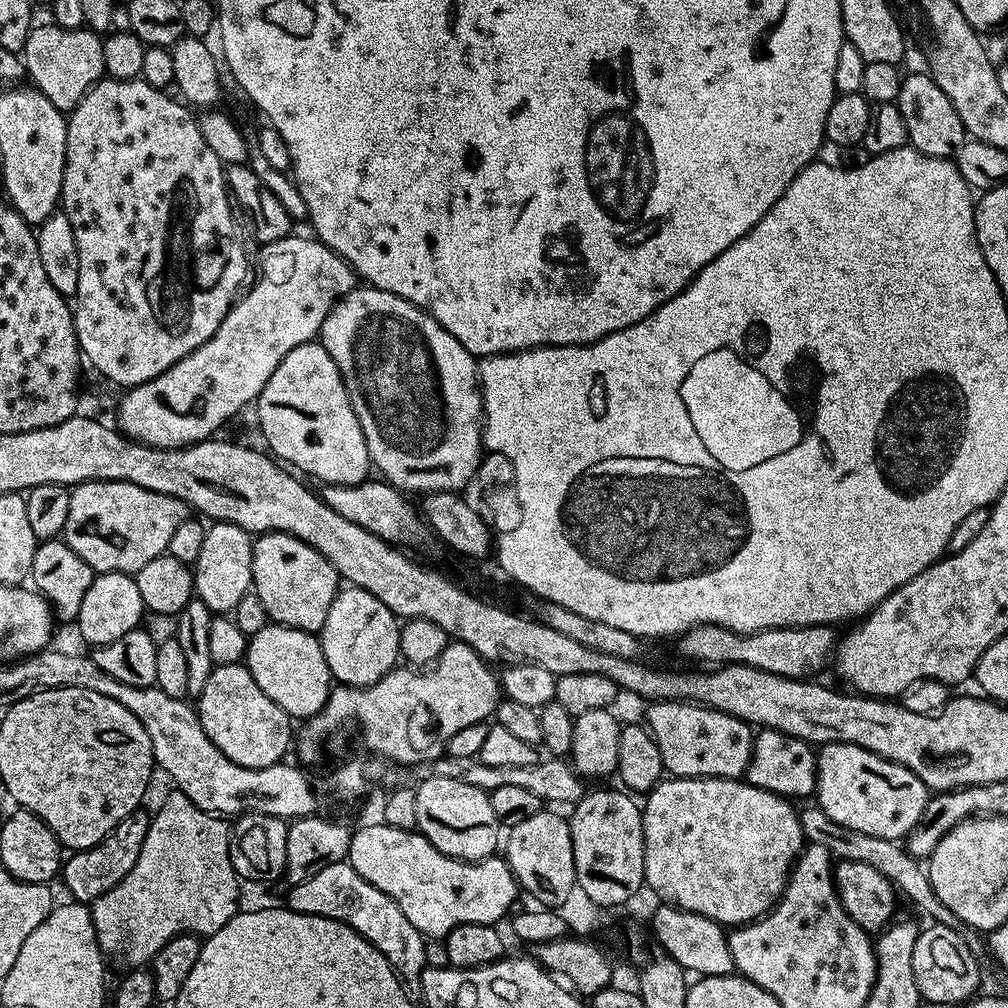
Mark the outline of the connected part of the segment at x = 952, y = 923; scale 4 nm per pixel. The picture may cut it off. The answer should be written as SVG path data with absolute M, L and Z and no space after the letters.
M819 806L799 809L800 825L804 831L805 841L809 844L826 846L830 854L837 860L849 860L850 862L866 862L866 866L874 866L878 874L882 874L896 888L901 897L904 896L933 924L941 924L947 928L959 929L960 920L934 894L934 886L928 877L927 867L917 857L912 856L903 843L887 840L886 838L874 838L874 834L861 834L858 830L850 830L846 826L838 826L834 818L825 814Z

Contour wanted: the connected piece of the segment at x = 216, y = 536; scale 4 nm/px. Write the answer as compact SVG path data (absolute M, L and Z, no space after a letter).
M213 523L194 565L194 596L213 614L231 614L252 587L253 537L233 524Z

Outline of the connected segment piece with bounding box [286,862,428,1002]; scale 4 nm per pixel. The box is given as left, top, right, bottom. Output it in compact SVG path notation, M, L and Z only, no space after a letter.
M346 862L325 866L318 870L318 874L306 878L306 882L293 884L287 890L286 906L289 910L298 914L330 918L353 928L363 940L374 946L374 950L382 954L382 958L386 958L386 962L390 962L390 970L394 970L406 998L416 1002L423 997L422 974L428 967L425 937L421 936L417 928L410 926L410 918L406 918L406 914L398 910L398 902L382 894L378 886L370 886L370 882L366 882L366 878L362 878L362 874L354 870L354 866Z

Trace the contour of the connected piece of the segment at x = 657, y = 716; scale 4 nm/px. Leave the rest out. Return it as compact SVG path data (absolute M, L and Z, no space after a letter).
M657 700L647 708L646 727L658 746L658 754L662 754L664 771L669 777L686 780L743 777L752 753L753 725L725 712L683 700Z

